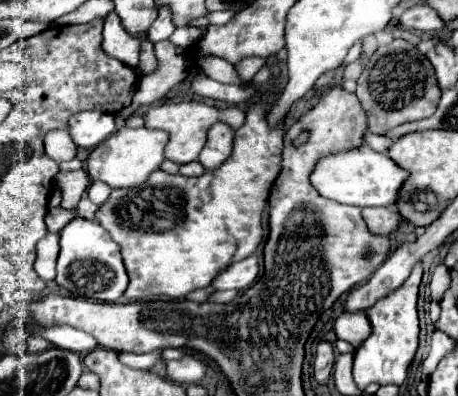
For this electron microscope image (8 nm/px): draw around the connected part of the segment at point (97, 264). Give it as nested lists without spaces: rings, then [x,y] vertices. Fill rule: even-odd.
[[[74,217],[60,231],[60,255],[58,255],[58,275],[56,283],[68,289],[76,297],[116,303],[128,285],[128,275],[122,263],[120,247],[112,241],[110,233],[96,221]]]

